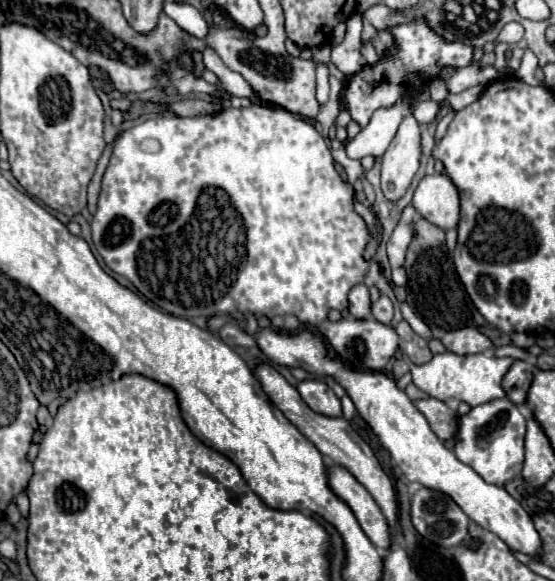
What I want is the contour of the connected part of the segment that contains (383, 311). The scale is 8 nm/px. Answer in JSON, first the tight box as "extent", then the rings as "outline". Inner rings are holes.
{"extent":[371,296,393,324],"outline":[[[381,296],[377,302],[371,304],[371,316],[383,324],[391,324],[393,318],[393,302],[387,296]]]}

